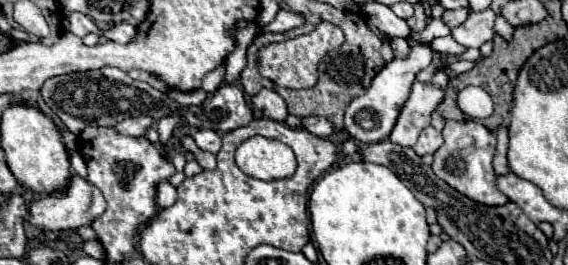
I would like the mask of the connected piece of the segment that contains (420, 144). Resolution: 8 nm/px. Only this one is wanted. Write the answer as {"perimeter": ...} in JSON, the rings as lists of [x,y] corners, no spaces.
{"perimeter":[[[428,126],[428,128],[422,130],[418,142],[416,142],[412,148],[414,148],[414,152],[416,152],[418,156],[424,156],[424,154],[434,154],[442,144],[444,144],[442,134],[440,134],[438,130],[434,130],[432,126]]]}

